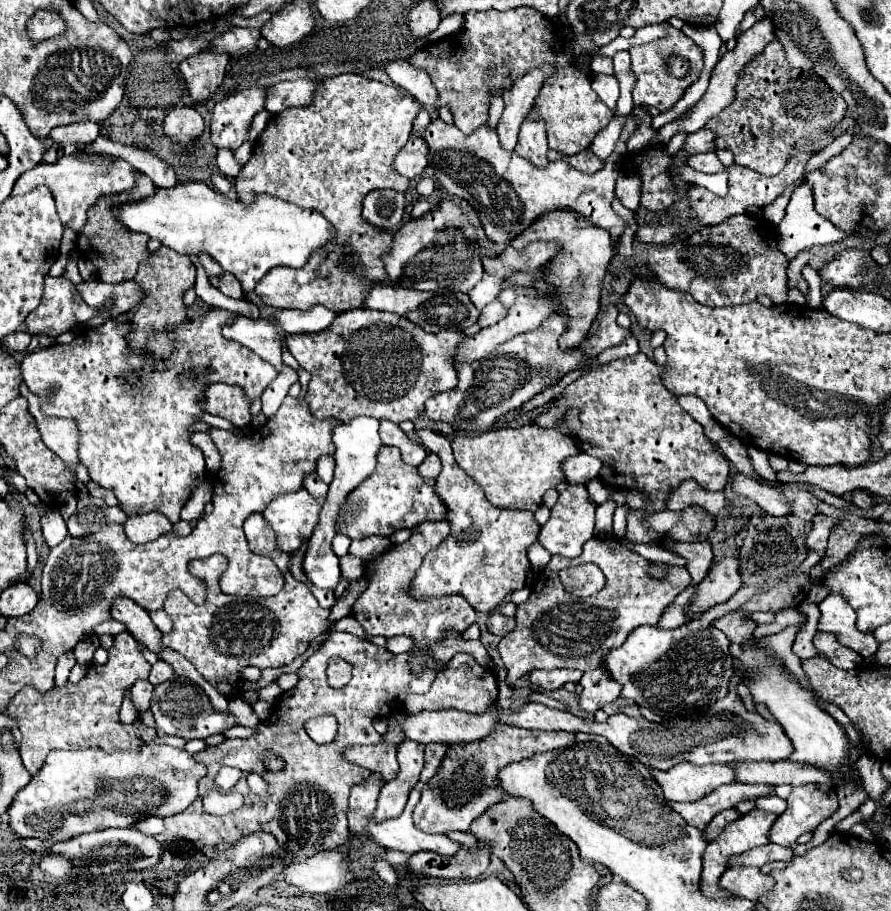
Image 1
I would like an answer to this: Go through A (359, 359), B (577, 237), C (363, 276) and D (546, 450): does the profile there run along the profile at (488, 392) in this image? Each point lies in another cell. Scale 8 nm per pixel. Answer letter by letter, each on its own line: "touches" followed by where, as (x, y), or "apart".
A: touches (444, 391)
B: touches (563, 332)
C: apart
D: touches (473, 433)

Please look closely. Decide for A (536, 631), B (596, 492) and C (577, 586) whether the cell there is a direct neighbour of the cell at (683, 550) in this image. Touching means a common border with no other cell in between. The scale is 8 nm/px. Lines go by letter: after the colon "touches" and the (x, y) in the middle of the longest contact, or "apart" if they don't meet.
A: touches (689, 574)
B: apart
C: apart

